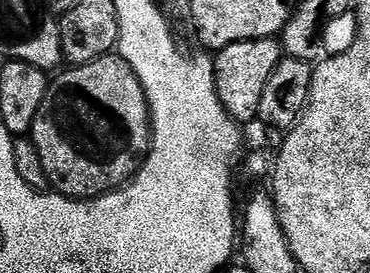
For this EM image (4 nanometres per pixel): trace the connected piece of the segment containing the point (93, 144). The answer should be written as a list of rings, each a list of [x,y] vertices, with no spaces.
[[[113,52],[85,66],[66,70],[51,79],[48,94],[34,120],[30,137],[38,148],[49,187],[71,200],[91,200],[127,187],[136,177],[150,149],[152,119],[142,84],[134,68],[130,68],[130,64],[126,64],[119,53]]]

